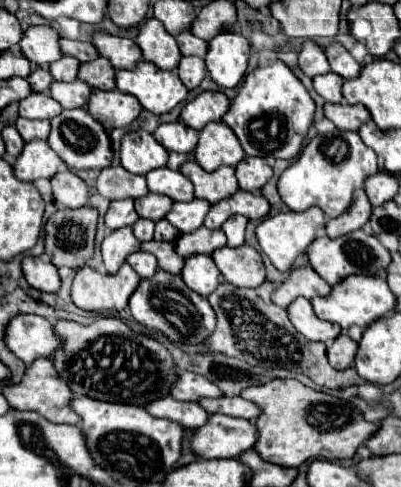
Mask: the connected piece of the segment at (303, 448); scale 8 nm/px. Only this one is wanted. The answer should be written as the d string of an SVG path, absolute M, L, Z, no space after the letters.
M275 378L269 384L253 386L241 392L245 400L255 402L263 414L257 418L257 452L263 460L279 466L301 466L307 460L345 460L353 458L361 446L377 432L375 422L367 422L349 402L311 390L297 380Z

